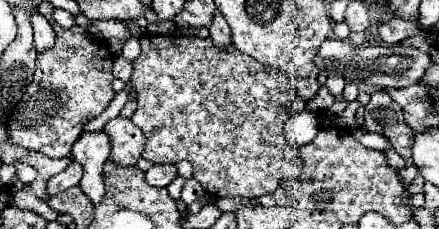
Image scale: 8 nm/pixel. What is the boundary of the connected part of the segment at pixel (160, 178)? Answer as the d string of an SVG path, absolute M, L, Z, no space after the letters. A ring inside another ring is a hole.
M153 165L147 171L147 183L153 187L167 187L177 177L175 165Z

